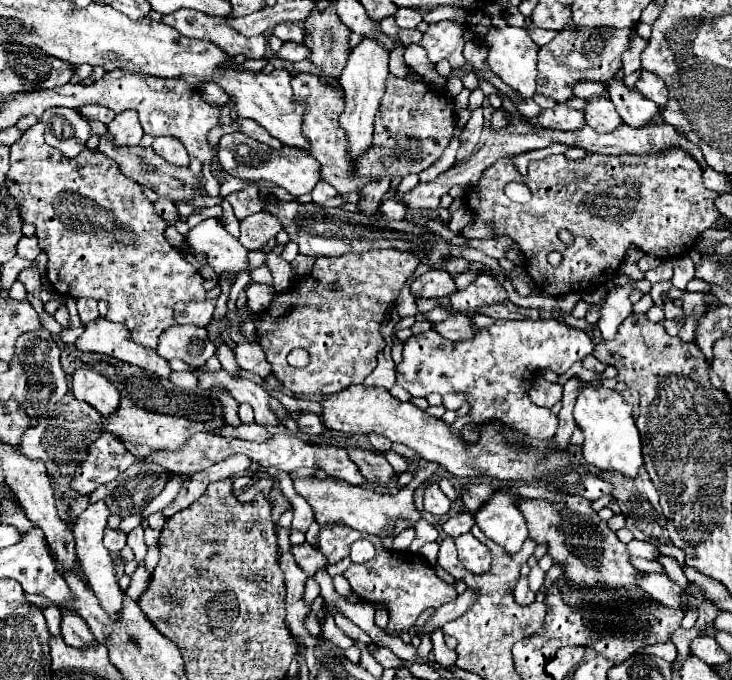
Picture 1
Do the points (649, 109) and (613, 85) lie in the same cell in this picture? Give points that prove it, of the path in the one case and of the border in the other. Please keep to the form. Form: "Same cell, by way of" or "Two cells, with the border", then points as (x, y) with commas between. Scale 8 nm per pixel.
Same cell, by way of (626, 93)

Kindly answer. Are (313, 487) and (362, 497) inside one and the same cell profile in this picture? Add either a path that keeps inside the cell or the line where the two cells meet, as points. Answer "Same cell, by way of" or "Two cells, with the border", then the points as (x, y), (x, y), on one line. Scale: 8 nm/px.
Same cell, by way of (332, 486)

